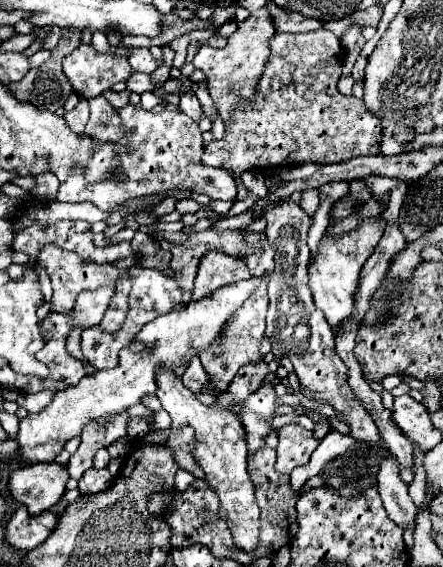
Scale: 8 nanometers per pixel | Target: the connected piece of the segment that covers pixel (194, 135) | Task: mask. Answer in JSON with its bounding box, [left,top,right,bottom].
[56,105,236,211]

